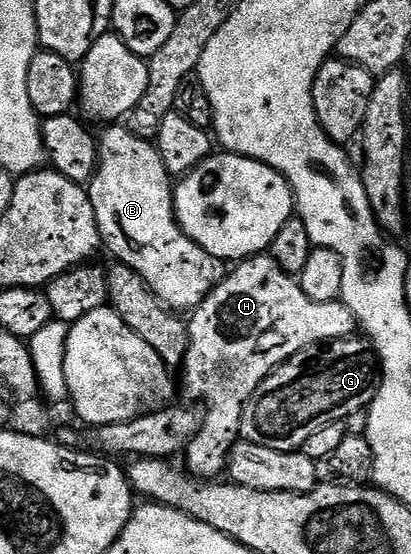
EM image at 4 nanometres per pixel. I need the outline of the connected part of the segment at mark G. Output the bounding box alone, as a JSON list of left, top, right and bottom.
[241,336,380,453]

